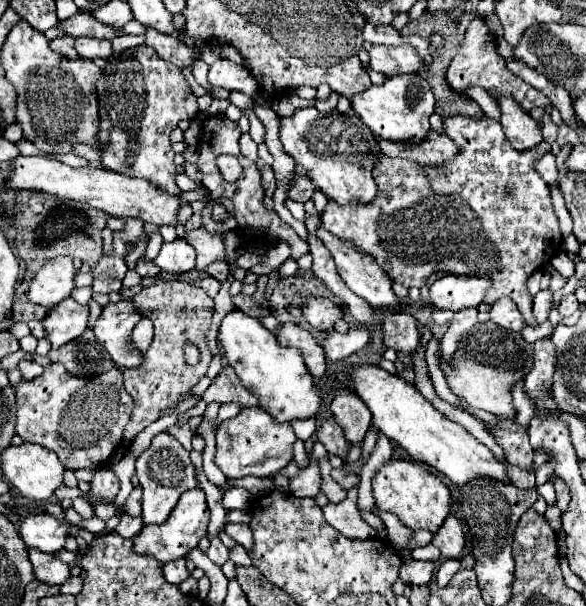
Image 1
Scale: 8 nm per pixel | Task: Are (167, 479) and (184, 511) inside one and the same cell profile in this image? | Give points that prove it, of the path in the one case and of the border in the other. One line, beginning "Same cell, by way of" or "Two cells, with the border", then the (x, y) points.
Two cells, with the border (144, 525), (165, 523), (169, 514), (172, 513), (173, 508), (177, 505), (181, 494), (187, 490), (200, 487)

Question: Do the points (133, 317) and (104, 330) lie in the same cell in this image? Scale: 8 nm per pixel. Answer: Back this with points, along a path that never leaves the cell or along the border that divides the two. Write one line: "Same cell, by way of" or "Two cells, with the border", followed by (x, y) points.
Same cell, by way of (114, 333)

